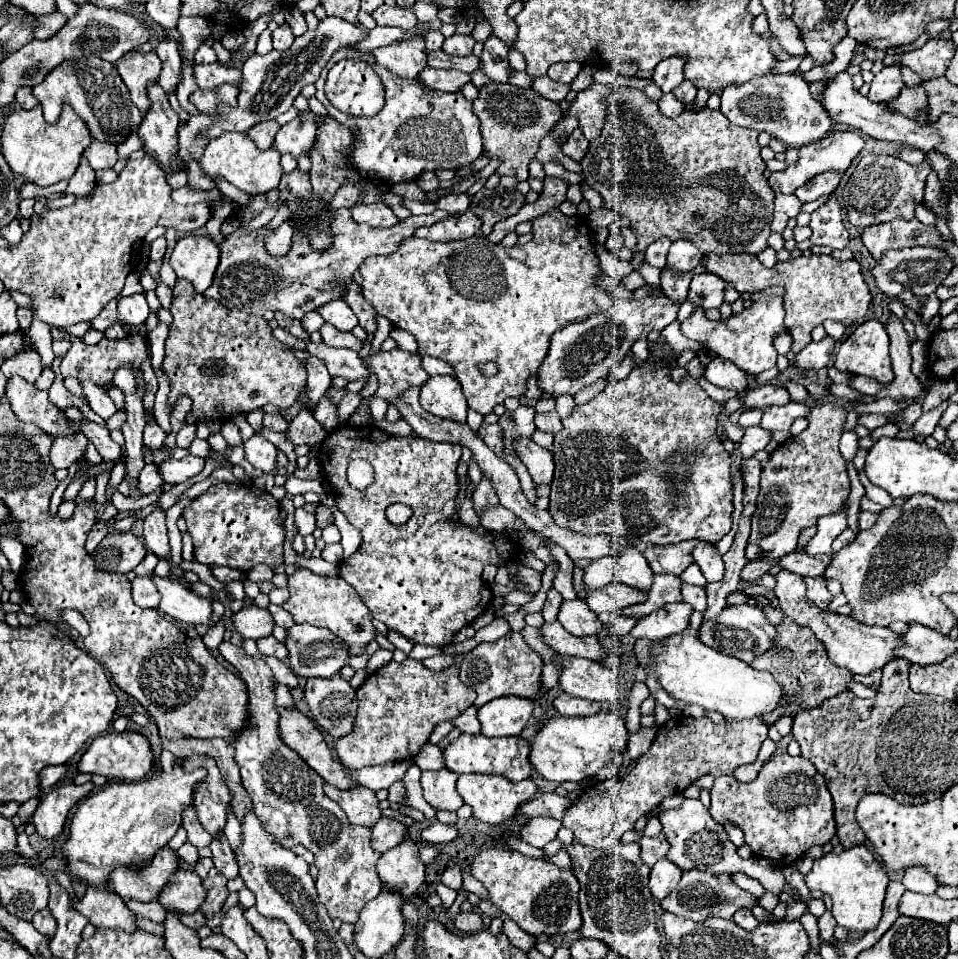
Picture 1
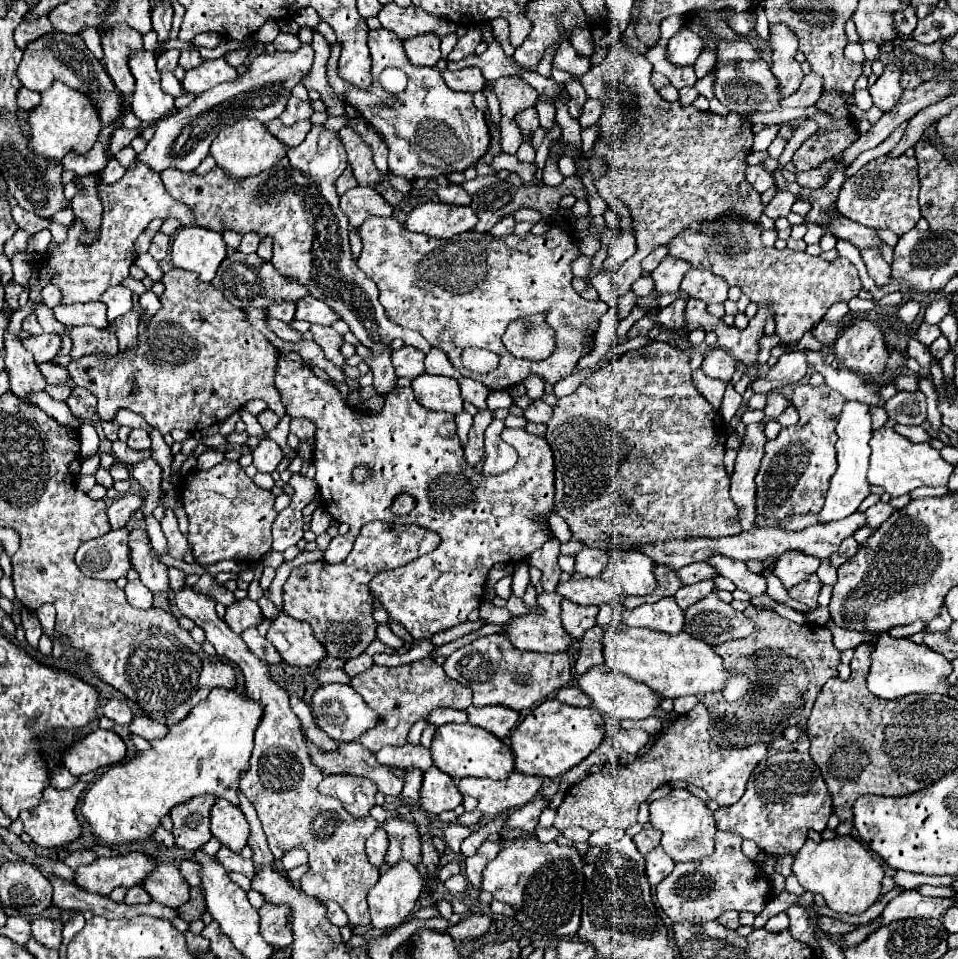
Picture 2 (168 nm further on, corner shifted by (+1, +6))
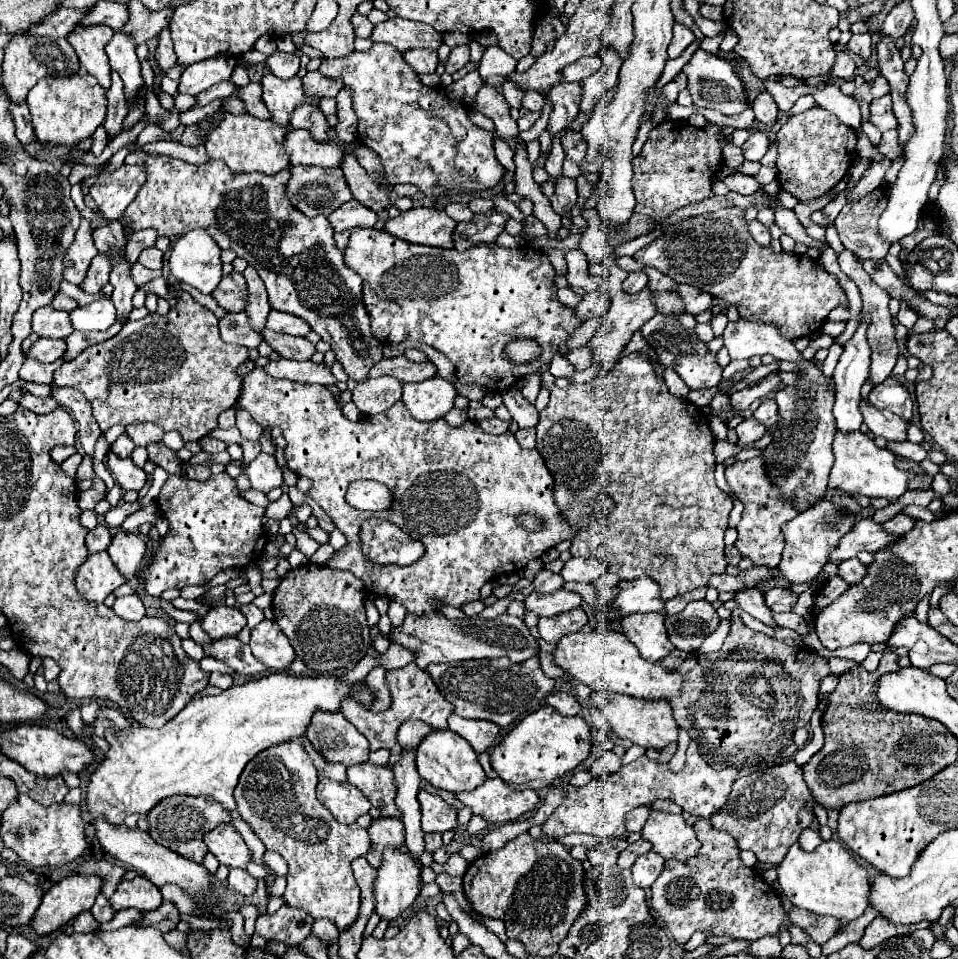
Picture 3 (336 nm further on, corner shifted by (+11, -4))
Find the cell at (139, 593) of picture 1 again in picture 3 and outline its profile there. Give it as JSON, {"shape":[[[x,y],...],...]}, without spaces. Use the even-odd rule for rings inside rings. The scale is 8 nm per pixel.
{"shape":[[[136,594],[116,598],[112,610],[124,620],[140,620],[140,618],[144,618],[144,604]]]}

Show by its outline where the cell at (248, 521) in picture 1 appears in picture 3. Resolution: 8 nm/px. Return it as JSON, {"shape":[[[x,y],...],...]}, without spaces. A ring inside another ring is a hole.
{"shape":[[[162,440],[150,442],[146,450],[148,460],[168,472],[158,506],[170,526],[148,566],[142,570],[140,580],[146,594],[160,596],[168,588],[206,584],[226,568],[246,568],[250,562],[262,558],[266,546],[266,532],[262,528],[264,508],[240,498],[234,478],[224,472],[210,476],[206,482],[188,480],[181,469],[182,461]]]}

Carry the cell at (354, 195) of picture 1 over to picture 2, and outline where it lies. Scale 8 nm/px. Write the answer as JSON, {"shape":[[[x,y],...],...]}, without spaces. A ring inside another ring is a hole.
{"shape":[[[346,168],[344,174],[336,180],[336,190],[338,190],[338,194],[344,194],[346,190],[356,188],[356,186],[358,186],[358,182],[356,182],[356,178],[354,178],[354,174],[352,174],[350,168]]]}

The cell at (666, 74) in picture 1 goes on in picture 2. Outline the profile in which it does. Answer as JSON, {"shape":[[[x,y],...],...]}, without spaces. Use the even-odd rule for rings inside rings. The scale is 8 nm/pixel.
{"shape":[[[680,30],[668,40],[668,60],[674,66],[694,66],[702,48],[704,46],[698,34],[692,34],[690,30]]]}

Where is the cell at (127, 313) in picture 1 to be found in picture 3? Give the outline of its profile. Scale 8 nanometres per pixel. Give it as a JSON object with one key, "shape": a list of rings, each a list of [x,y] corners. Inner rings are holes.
{"shape":[[[100,298],[90,302],[88,306],[78,306],[70,312],[70,324],[74,330],[90,332],[90,330],[108,330],[116,320],[116,308],[112,300]]]}

